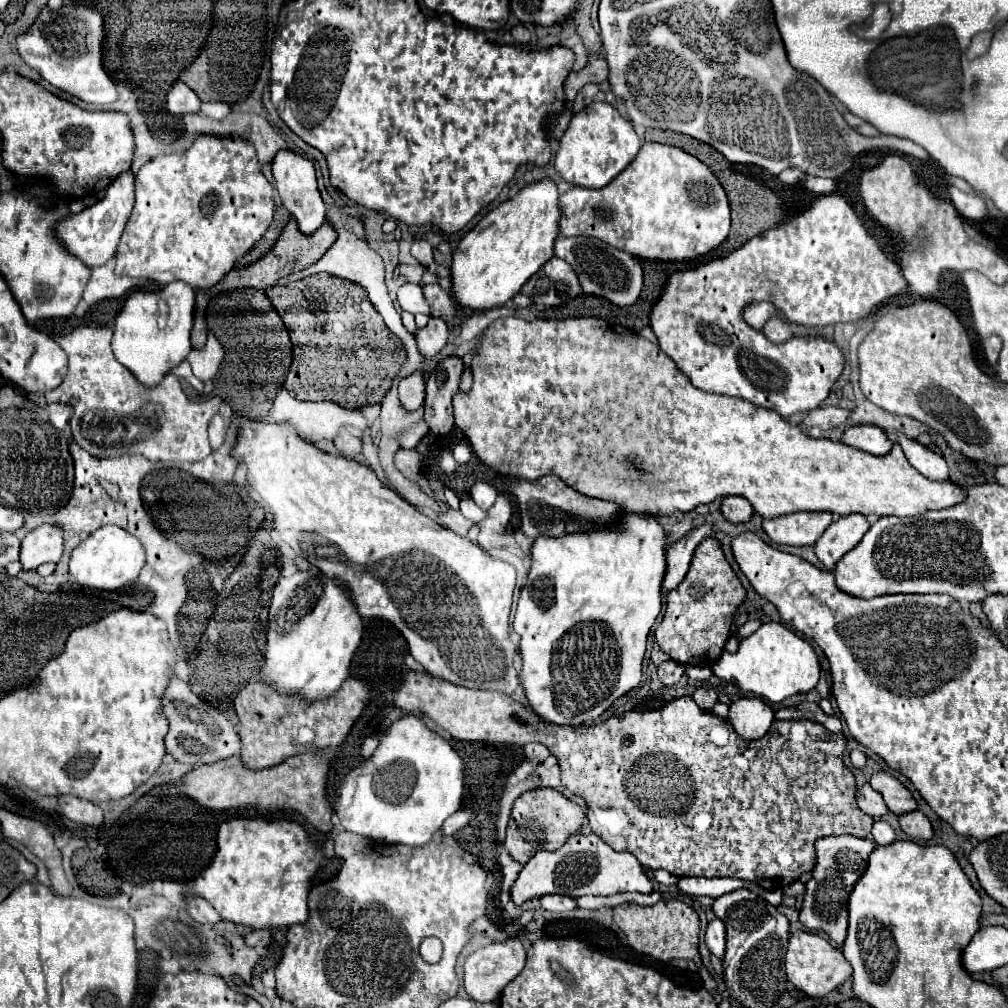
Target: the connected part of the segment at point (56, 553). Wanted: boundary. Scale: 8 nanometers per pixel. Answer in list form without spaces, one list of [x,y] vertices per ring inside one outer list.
[[[40,525],[22,539],[20,563],[24,569],[38,569],[42,563],[58,563],[64,553],[64,531],[60,525]]]

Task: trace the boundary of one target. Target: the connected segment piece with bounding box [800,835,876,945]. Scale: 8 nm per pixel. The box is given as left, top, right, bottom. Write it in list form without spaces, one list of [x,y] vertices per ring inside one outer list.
[[[852,835],[822,837],[816,841],[816,867],[812,871],[812,879],[806,883],[806,897],[800,911],[800,923],[804,927],[824,931],[822,935],[838,945],[844,943],[848,927],[848,893],[852,891],[852,885],[858,881],[860,873],[864,873],[868,863],[866,859],[874,847],[874,841]]]

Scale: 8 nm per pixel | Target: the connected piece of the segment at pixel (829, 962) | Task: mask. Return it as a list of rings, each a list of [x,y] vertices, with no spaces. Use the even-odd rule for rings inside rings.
[[[796,931],[790,935],[788,951],[786,951],[786,977],[796,985],[796,989],[804,991],[810,997],[824,997],[832,989],[844,985],[844,981],[852,975],[850,963],[844,959],[842,951],[832,947],[824,937],[816,933],[806,933],[806,931]]]

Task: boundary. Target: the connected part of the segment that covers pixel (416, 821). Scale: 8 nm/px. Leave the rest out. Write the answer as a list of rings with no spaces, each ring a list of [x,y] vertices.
[[[404,715],[380,735],[380,743],[374,755],[344,777],[334,803],[334,815],[338,815],[344,831],[368,837],[372,841],[424,845],[430,841],[434,831],[438,831],[442,823],[460,809],[462,793],[464,763],[460,755],[444,737],[430,731],[420,717]]]

